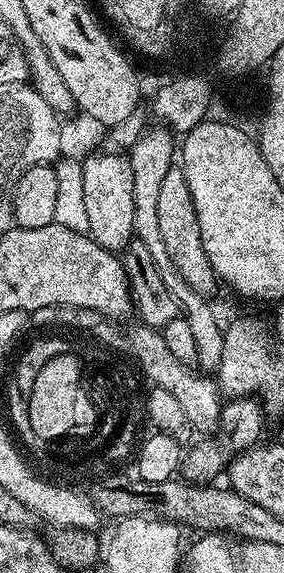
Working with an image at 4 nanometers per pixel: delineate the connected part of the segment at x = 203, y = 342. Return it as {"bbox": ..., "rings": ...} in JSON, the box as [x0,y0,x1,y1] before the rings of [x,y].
{"bbox":[129,130,224,373],"rings":[[[145,130],[142,137],[129,149],[133,169],[134,238],[139,239],[141,245],[145,245],[145,249],[149,249],[153,263],[157,265],[157,271],[161,273],[161,279],[165,281],[165,287],[169,289],[169,293],[173,293],[173,297],[180,305],[182,318],[187,319],[189,329],[193,329],[193,341],[197,341],[195,363],[203,366],[204,368],[200,368],[204,372],[211,373],[221,365],[224,328],[221,323],[219,327],[219,319],[215,316],[214,309],[207,304],[210,302],[204,296],[193,293],[193,289],[189,289],[189,285],[185,285],[185,277],[181,277],[181,273],[177,273],[177,267],[173,265],[173,261],[169,261],[169,252],[166,251],[165,241],[161,238],[157,205],[164,178],[169,174],[169,169],[176,166],[177,163],[177,139],[170,130],[159,130],[163,131]]]}

